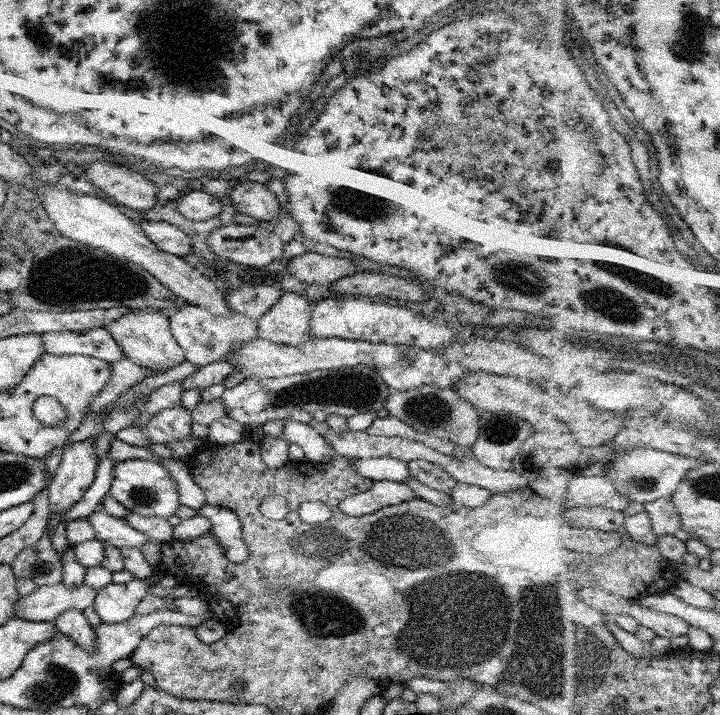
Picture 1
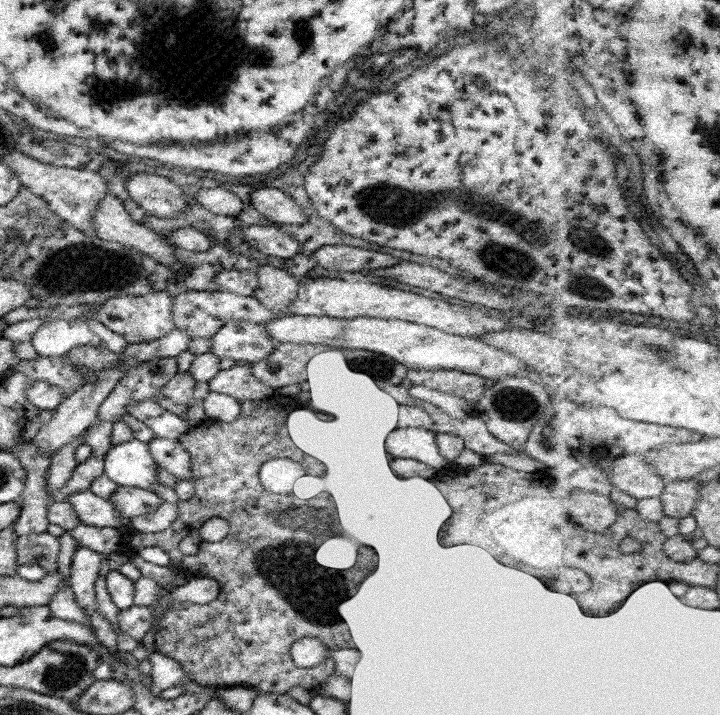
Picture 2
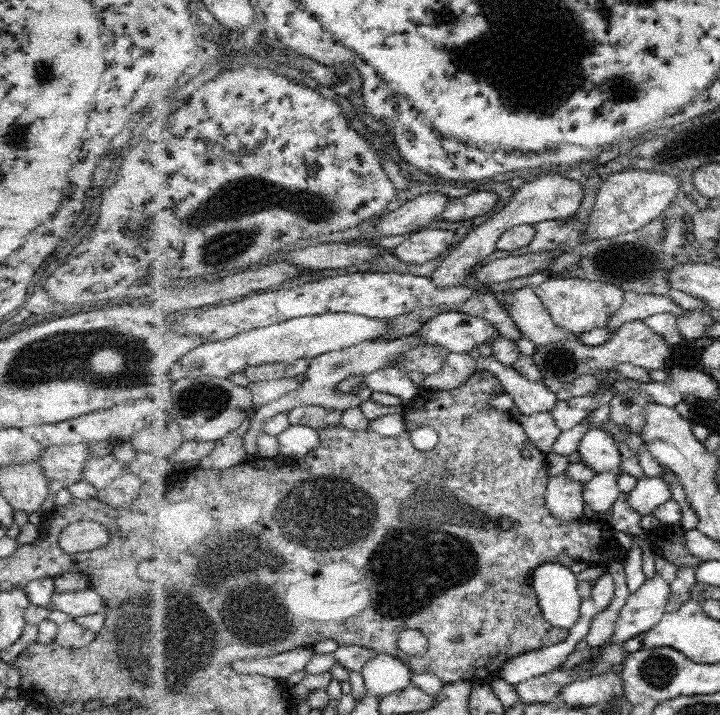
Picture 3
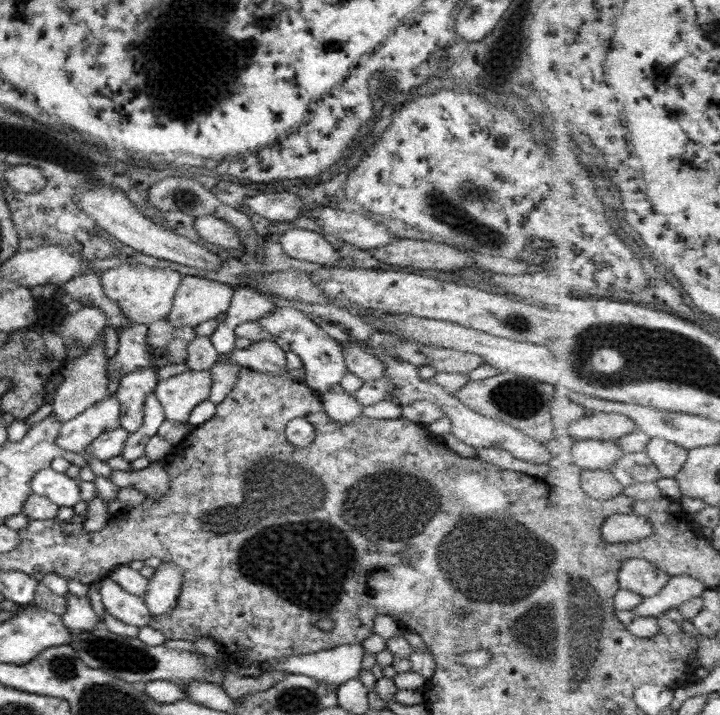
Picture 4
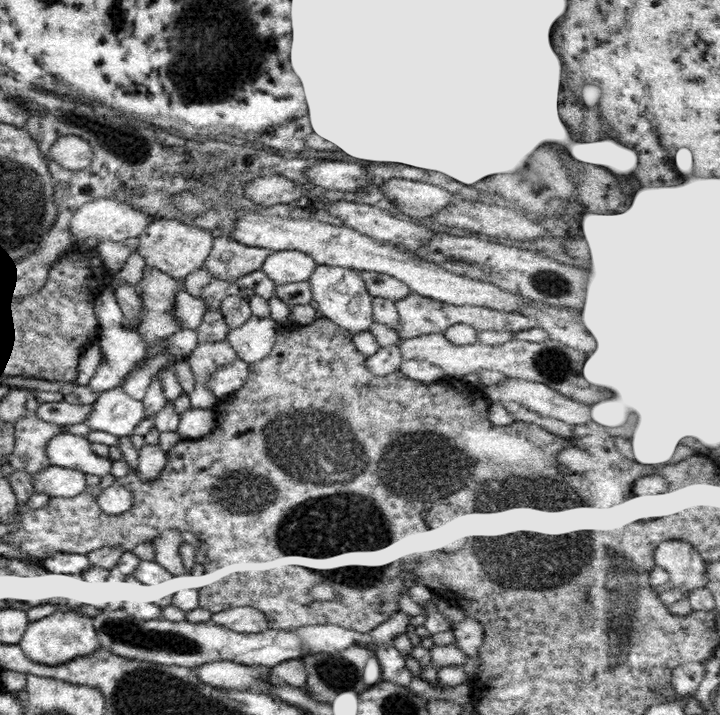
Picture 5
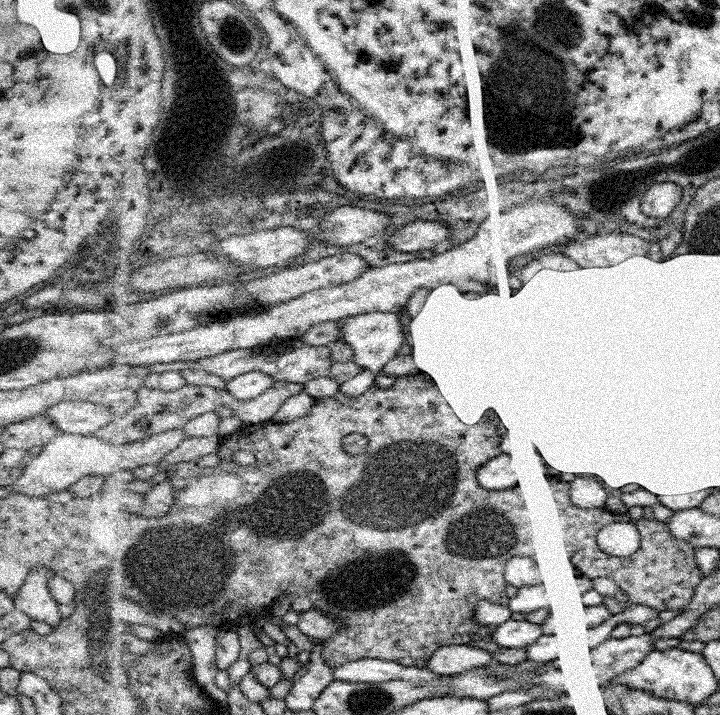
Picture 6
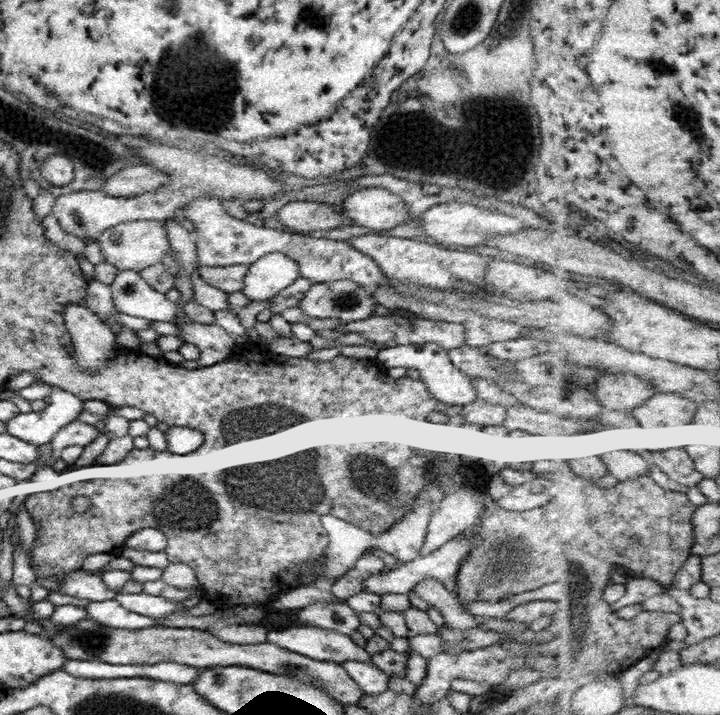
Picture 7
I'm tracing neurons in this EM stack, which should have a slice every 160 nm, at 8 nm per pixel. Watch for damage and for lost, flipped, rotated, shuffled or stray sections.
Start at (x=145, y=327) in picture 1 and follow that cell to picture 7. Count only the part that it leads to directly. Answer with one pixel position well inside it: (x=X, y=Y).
(x=136, y=245)

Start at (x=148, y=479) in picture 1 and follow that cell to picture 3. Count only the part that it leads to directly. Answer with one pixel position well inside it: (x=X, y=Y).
(x=598, y=450)

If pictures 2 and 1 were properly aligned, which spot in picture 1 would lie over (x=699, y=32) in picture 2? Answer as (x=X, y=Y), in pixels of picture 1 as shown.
(x=699, y=11)

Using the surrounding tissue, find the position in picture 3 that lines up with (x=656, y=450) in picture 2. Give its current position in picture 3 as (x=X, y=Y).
(x=63, y=450)

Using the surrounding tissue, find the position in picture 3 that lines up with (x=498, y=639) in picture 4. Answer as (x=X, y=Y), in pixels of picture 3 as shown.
(x=221, y=639)

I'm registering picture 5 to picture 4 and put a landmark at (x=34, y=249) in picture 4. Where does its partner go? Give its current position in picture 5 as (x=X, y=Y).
(x=65, y=223)

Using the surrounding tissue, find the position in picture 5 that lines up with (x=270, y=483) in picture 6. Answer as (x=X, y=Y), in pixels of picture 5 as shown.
(x=441, y=434)

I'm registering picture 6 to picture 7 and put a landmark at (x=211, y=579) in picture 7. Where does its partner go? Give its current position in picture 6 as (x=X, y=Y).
(x=455, y=603)

